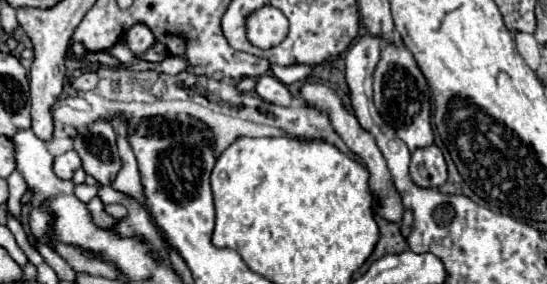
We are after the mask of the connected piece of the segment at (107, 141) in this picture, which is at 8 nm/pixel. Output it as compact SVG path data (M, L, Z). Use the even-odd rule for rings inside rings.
M99 120L79 132L75 136L75 150L81 156L85 172L101 184L111 184L123 166L109 122Z

